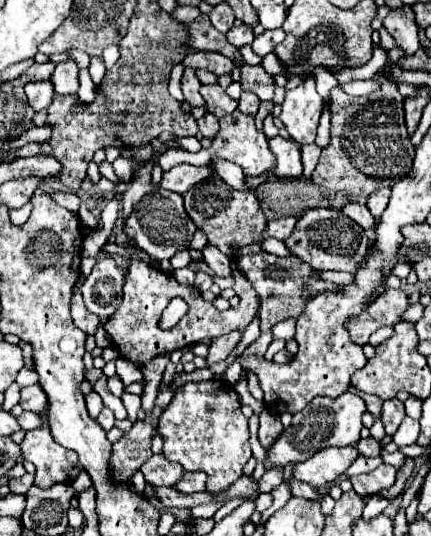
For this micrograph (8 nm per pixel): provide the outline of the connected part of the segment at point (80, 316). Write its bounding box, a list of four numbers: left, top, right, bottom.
[71,295,101,335]

